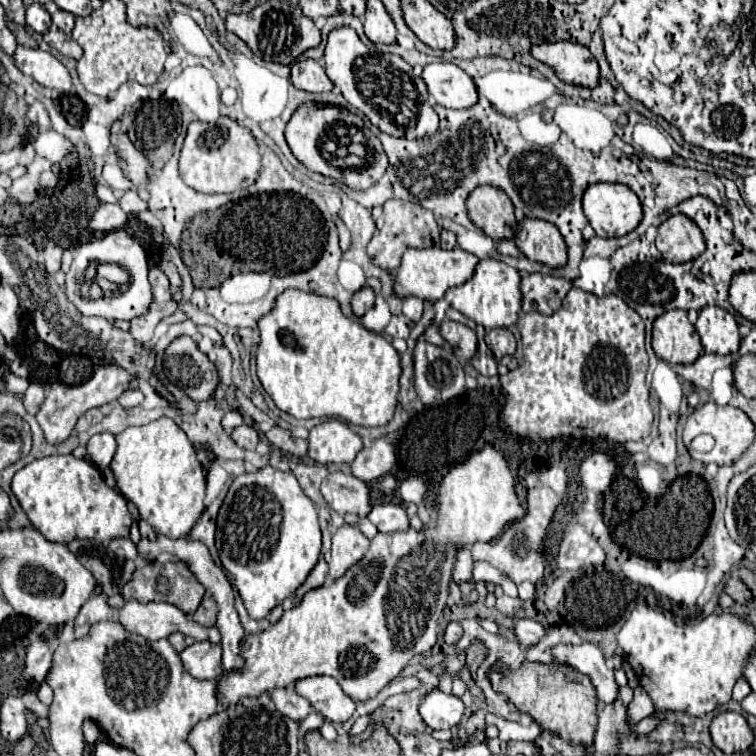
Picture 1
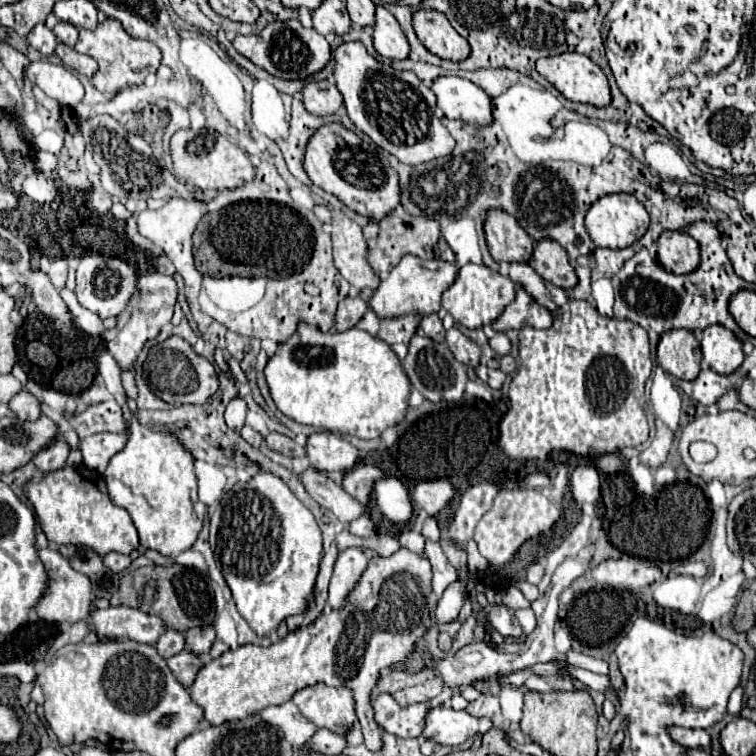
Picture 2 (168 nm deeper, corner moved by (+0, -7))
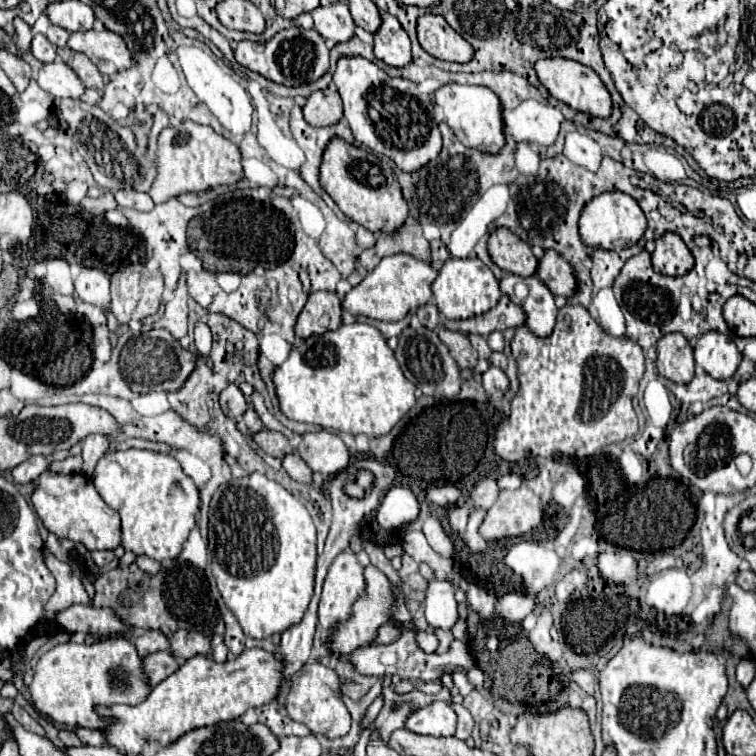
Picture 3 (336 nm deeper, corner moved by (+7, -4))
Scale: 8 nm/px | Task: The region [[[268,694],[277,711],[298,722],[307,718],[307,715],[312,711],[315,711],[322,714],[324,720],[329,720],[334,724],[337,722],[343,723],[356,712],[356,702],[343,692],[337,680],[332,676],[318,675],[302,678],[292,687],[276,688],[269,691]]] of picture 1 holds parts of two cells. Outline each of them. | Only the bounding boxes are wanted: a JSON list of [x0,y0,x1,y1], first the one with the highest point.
[[293,676,356,723],[269,687,314,721]]

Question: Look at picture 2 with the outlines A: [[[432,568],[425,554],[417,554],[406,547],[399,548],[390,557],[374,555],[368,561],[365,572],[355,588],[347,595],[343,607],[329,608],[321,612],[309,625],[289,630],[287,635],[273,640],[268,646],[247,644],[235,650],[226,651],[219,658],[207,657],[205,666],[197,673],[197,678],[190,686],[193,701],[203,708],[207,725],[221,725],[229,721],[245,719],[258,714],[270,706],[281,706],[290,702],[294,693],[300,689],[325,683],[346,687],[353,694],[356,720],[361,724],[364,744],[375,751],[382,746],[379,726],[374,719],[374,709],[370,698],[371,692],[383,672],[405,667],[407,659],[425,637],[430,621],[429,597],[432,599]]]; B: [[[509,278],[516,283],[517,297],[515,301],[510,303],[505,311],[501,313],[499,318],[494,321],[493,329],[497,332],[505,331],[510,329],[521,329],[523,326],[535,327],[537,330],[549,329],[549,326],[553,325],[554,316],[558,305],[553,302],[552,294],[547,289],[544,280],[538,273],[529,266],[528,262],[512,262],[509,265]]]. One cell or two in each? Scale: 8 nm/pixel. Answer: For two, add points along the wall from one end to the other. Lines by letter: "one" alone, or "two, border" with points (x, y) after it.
A: one
B: two, border (517, 286), (521, 285), (538, 303), (542, 304), (554, 315)

